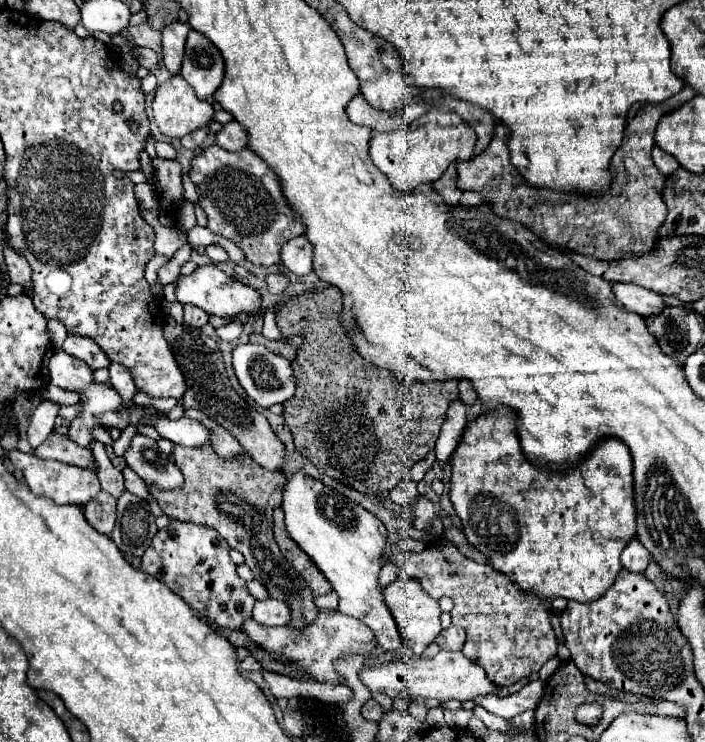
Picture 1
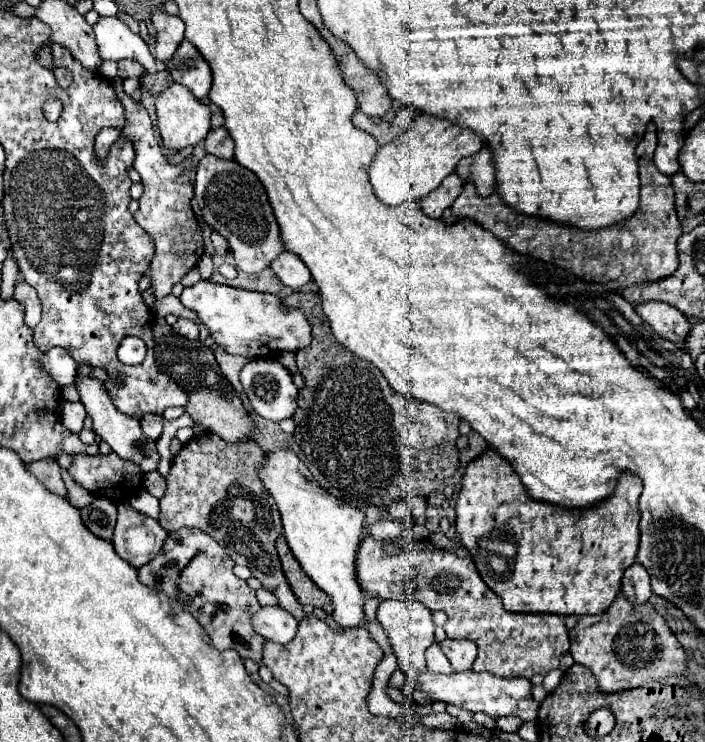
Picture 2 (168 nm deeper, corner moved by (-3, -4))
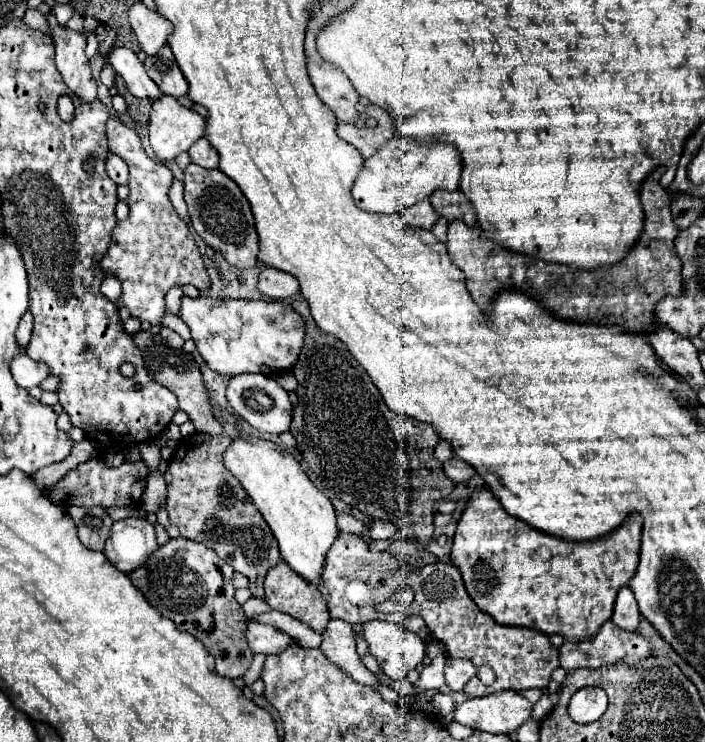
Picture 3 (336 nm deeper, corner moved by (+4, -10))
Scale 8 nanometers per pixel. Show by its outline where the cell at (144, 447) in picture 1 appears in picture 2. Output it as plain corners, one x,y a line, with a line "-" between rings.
80,364
78,368
78,378
76,378
76,390
80,394
80,400
82,404
86,406
86,412
88,416
92,418
92,424
94,424
94,432
98,436
102,436
104,442
110,444
110,448
124,460
130,460
134,464
140,466
140,470
146,474
146,472
152,472
158,468
158,460
160,460
160,454
156,450
156,442
150,440
148,436
144,436
142,428
140,428
140,422
132,416
124,416
124,412
120,412
116,408
116,404
112,404
112,396
108,396
108,390
104,388
104,382
100,382
98,378
92,376
92,366
90,364

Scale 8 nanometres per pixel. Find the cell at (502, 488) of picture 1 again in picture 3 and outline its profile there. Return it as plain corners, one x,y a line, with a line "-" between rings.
489,488
477,490
457,524
457,532
451,548
451,562
459,568
463,584
471,600
501,626
525,626
531,630
543,630
543,634
561,634
569,642
581,642
593,638
597,630
611,618
617,592
629,584
637,572
641,550
643,518
631,514
627,522
607,538
597,542
565,542
555,536
547,536
529,528
525,522
509,516

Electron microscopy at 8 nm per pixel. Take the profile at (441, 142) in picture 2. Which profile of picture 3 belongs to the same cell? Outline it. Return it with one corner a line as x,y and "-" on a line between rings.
393,136
363,162
363,168
351,188
351,196
361,210
395,214
429,198
435,190
457,190
461,176
461,156
449,144
417,144

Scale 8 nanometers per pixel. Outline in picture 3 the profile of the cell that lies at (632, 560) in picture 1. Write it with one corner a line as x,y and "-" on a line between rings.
625,586
619,590
617,594
617,602
615,602
615,610
613,610
613,618
611,622
615,626
619,626
621,630
637,630
639,622
641,622
641,614
639,614
639,606
633,598
633,592

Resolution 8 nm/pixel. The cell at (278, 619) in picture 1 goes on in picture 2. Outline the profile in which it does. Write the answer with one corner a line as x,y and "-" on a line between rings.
264,606
252,616
252,626
266,640
288,644
296,636
298,620
280,606

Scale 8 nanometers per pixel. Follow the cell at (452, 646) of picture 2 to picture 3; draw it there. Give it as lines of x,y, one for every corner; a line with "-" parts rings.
447,658
445,662
445,684
453,690
459,692
465,688
465,684
477,674
477,668
469,660
461,658

